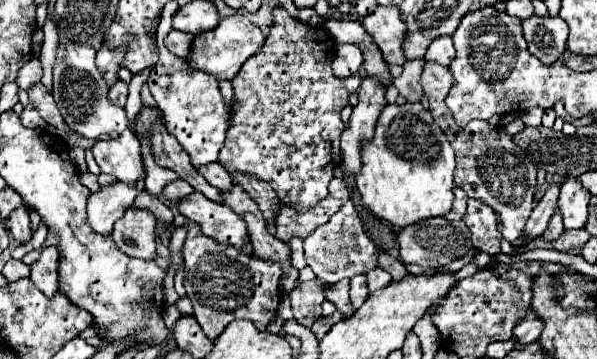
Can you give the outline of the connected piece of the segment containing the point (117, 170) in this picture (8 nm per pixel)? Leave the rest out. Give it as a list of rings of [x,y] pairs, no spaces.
[[[130,130],[122,132],[118,138],[98,140],[92,152],[100,170],[104,174],[112,174],[120,182],[134,186],[134,182],[138,182],[146,174],[140,142]]]

